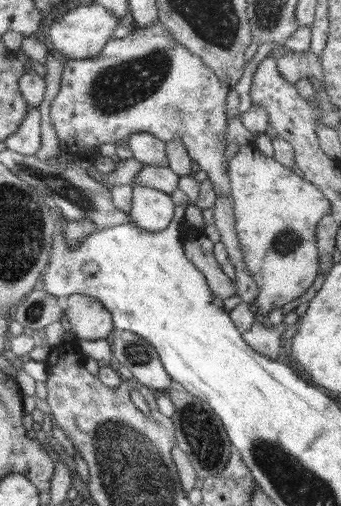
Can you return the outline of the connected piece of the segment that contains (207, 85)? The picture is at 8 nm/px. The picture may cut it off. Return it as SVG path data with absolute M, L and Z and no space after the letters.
M157 20L149 27L136 27L124 38L111 38L103 51L91 59L67 59L60 90L50 104L50 117L60 143L65 143L73 157L96 153L103 143L128 141L131 135L139 132L154 135L164 142L178 139L186 147L195 167L207 171L214 191L230 195L225 166L225 131L231 117L225 105L228 90L207 64L177 43Z

